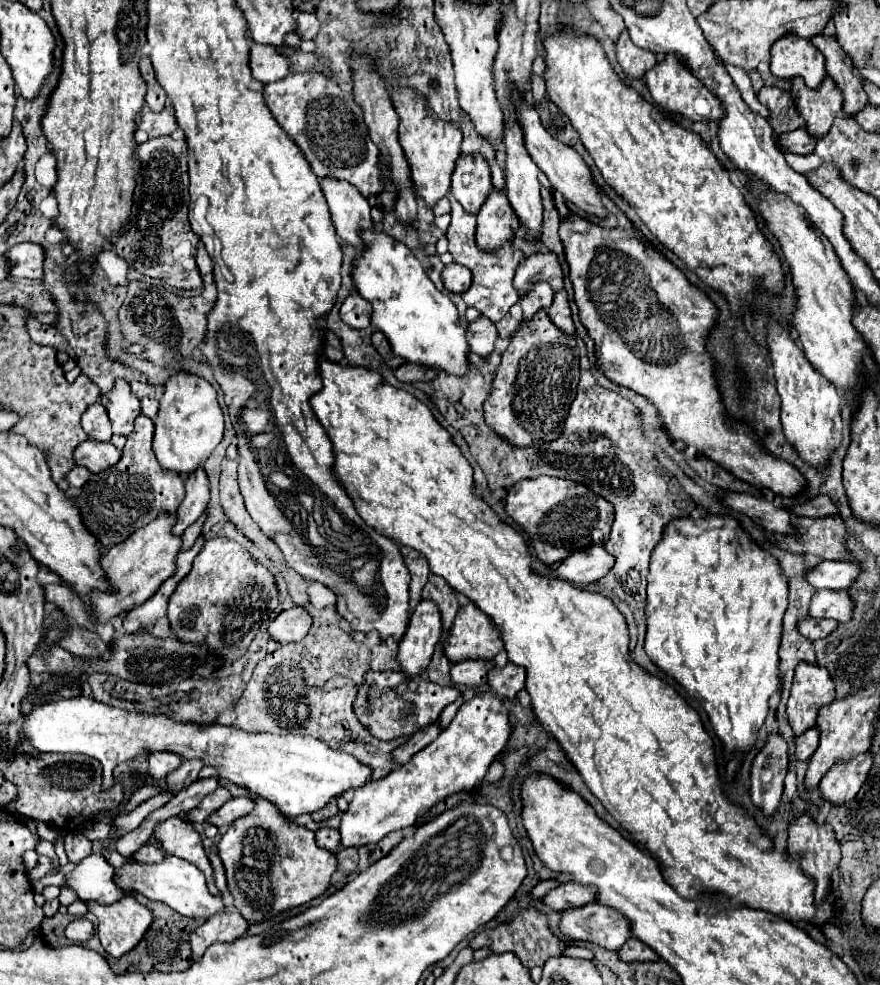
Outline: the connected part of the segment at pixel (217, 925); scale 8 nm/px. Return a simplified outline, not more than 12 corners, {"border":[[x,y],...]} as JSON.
{"border":[[236,909],[212,915],[188,933],[192,961],[214,943],[232,943],[248,929]]}

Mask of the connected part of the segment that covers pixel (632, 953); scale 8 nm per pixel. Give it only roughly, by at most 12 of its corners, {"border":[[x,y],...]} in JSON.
{"border":[[630,937],[616,953],[622,961],[658,961],[648,945]]}

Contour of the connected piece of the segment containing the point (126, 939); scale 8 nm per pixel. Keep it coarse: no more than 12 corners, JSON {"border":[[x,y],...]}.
{"border":[[132,895],[98,917],[102,947],[116,959],[132,951],[154,923]]}

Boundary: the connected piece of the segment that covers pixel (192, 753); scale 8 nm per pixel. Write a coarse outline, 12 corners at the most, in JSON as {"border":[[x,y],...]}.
{"border":[[88,695],[22,713],[40,753],[112,771],[200,759],[290,817],[370,781],[308,735],[132,713]]}

